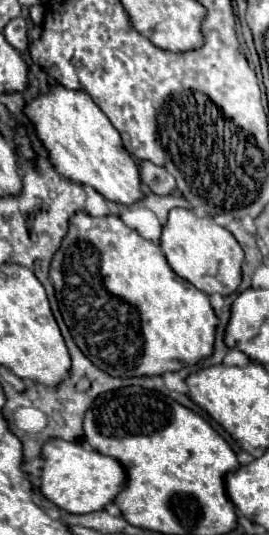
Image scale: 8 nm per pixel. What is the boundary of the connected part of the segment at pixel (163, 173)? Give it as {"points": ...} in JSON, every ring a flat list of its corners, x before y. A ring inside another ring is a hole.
{"points":[[153,162,141,164,141,182,147,184,157,196,167,196,175,190,175,178,163,166,157,166]]}

